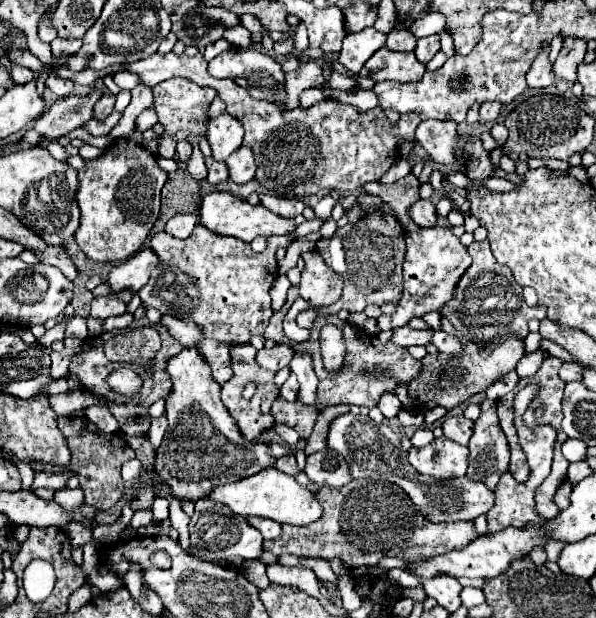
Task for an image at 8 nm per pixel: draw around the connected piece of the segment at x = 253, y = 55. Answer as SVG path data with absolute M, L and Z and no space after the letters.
M240 48L236 52L222 52L208 62L208 72L214 78L236 80L256 100L282 100L284 74L280 64L254 48Z

